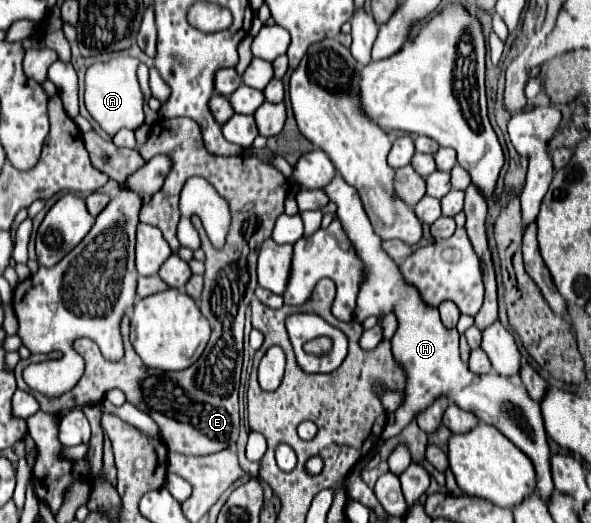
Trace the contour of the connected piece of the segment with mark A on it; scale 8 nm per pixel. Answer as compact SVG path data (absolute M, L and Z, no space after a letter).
M117 57L107 63L95 63L85 75L85 107L103 131L115 135L119 129L137 129L143 125L143 93L137 81L139 61L133 57Z

